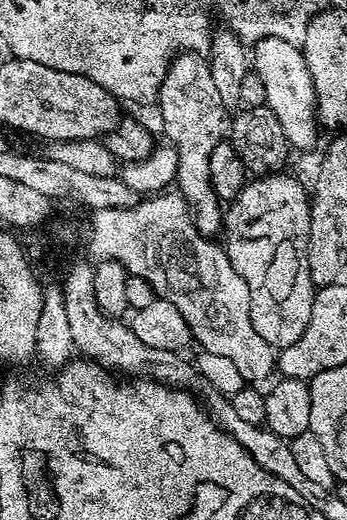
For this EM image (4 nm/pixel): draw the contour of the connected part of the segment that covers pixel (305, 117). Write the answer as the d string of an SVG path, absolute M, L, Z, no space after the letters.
M262 38L253 46L253 74L259 77L263 85L262 101L273 112L273 116L277 116L288 143L294 149L295 146L299 150L313 149L321 127L317 121L315 89L303 62L302 49L289 48L289 44L280 38Z

